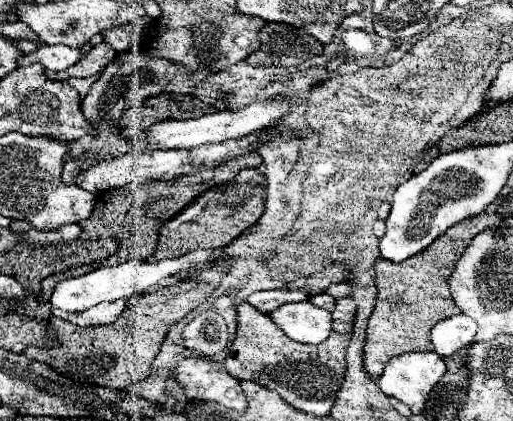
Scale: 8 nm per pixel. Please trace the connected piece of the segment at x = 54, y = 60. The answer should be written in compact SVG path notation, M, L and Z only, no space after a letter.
M43 45L41 49L37 49L31 55L21 55L19 65L27 67L31 63L41 63L49 71L59 73L59 71L65 71L67 67L75 65L79 59L83 59L81 49L73 49L73 47L67 47L67 45Z

